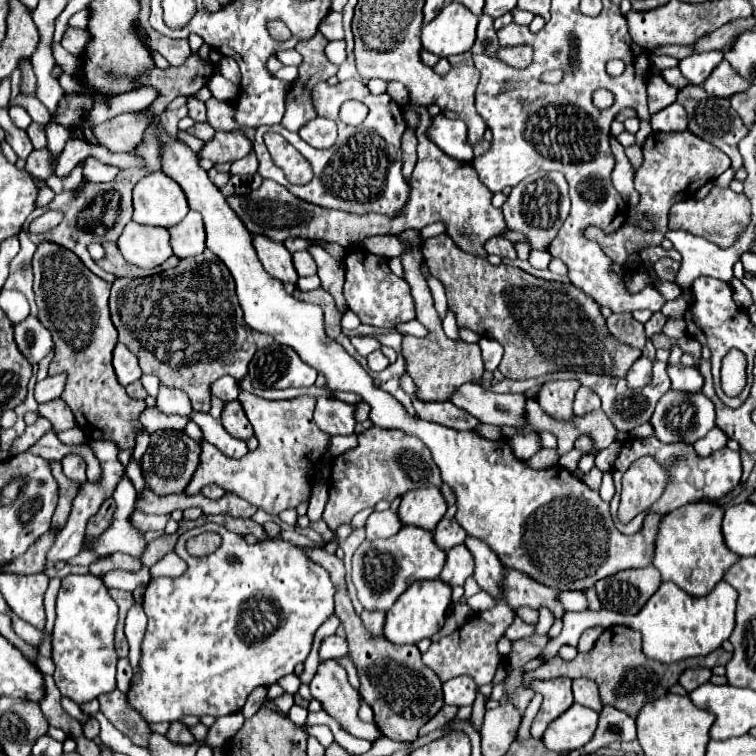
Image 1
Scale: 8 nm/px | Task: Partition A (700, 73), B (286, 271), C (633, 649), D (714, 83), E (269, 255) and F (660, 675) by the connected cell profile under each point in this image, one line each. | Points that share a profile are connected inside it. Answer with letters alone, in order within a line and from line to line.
A
B E
C F
D

